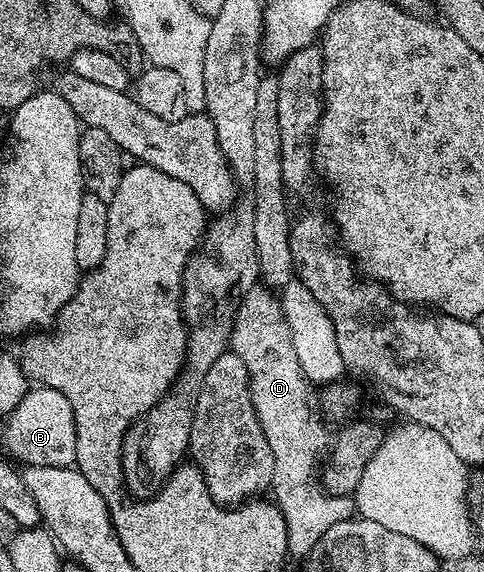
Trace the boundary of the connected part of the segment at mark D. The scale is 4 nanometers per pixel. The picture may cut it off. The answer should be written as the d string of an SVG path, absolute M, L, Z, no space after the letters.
M250 287L245 293L234 315L229 348L240 355L248 369L252 407L256 407L264 439L268 439L268 447L272 447L272 497L286 520L290 549L309 551L325 531L342 520L353 518L356 506L353 496L328 493L322 486L320 466L331 448L332 437L326 434L327 422L315 398L314 401L310 398L312 385L306 380L300 359L296 359L281 300L266 287Z

